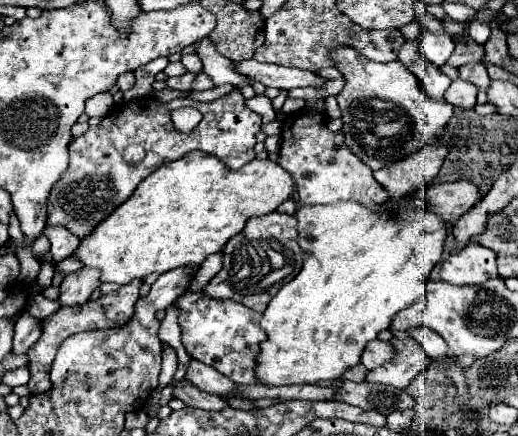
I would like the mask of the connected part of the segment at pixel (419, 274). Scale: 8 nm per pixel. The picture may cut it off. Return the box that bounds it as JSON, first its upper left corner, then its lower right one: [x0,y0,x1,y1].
[254,201,446,387]

